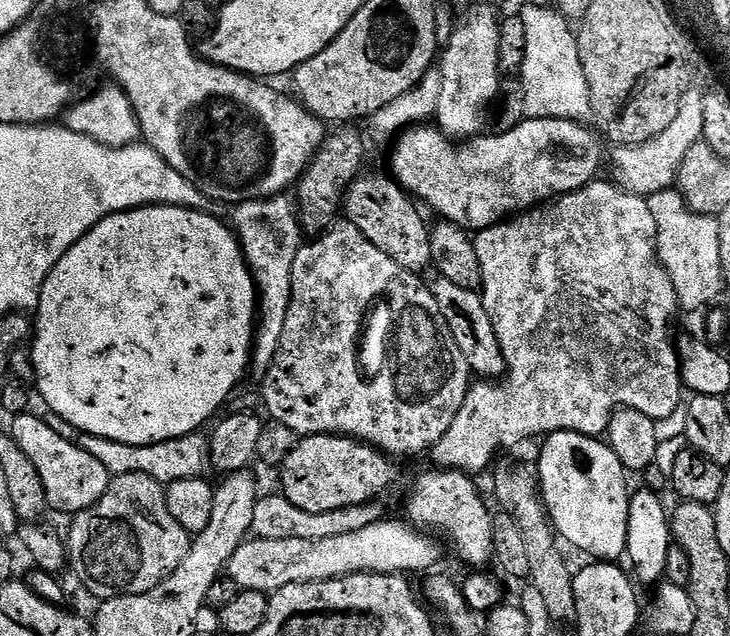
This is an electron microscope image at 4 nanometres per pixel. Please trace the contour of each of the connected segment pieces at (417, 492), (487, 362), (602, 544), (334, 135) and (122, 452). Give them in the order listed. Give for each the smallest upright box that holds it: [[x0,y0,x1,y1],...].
[[407,470,493,566],[426,270,507,379],[538,432,629,561],[296,124,366,236],[76,433,210,484]]

